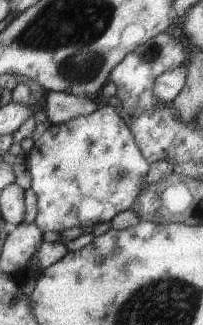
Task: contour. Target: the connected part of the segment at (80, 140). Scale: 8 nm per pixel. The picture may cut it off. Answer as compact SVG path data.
M101 101L101 105L90 115L78 116L62 124L51 124L27 152L25 165L32 179L31 188L37 196L35 223L43 233L47 230L62 233L72 226L84 228L112 220L118 213L135 204L140 190L146 186L150 168L131 129L118 116L116 108L106 101Z

